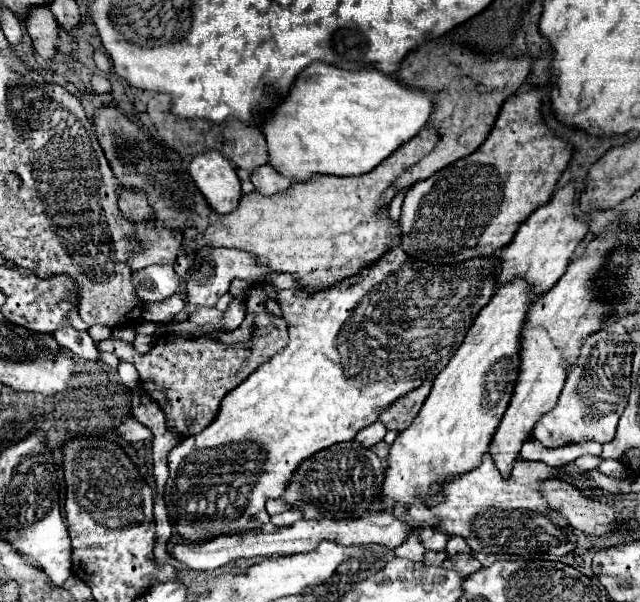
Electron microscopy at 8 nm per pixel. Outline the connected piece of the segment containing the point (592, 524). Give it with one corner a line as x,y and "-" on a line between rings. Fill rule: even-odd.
552,477
540,483
540,493
548,505
568,519
570,527
586,535
604,535
608,531
620,529
616,525
616,515
608,505
584,497
576,487
560,477

